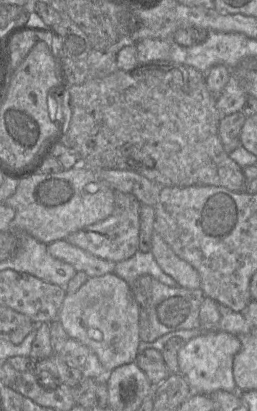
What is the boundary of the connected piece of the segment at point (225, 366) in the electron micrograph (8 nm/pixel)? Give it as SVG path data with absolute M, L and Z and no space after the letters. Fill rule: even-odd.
M218 329L203 331L185 342L178 352L179 373L185 378L194 393L210 395L223 390L238 392L233 376L233 360L241 349L236 335Z

